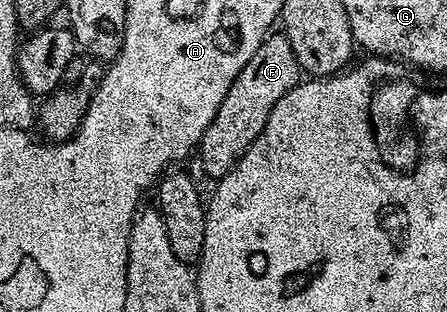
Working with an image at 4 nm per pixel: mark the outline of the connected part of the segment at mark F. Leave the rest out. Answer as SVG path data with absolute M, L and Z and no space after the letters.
M283 33L269 34L263 45L246 61L242 73L234 77L234 85L230 85L230 93L222 97L222 105L218 105L218 113L214 113L214 120L210 128L206 129L200 142L202 165L205 171L220 180L246 153L254 140L262 133L274 105L290 89L294 89L302 82L302 72L298 65L298 57L294 57L294 49L290 49L290 41Z

